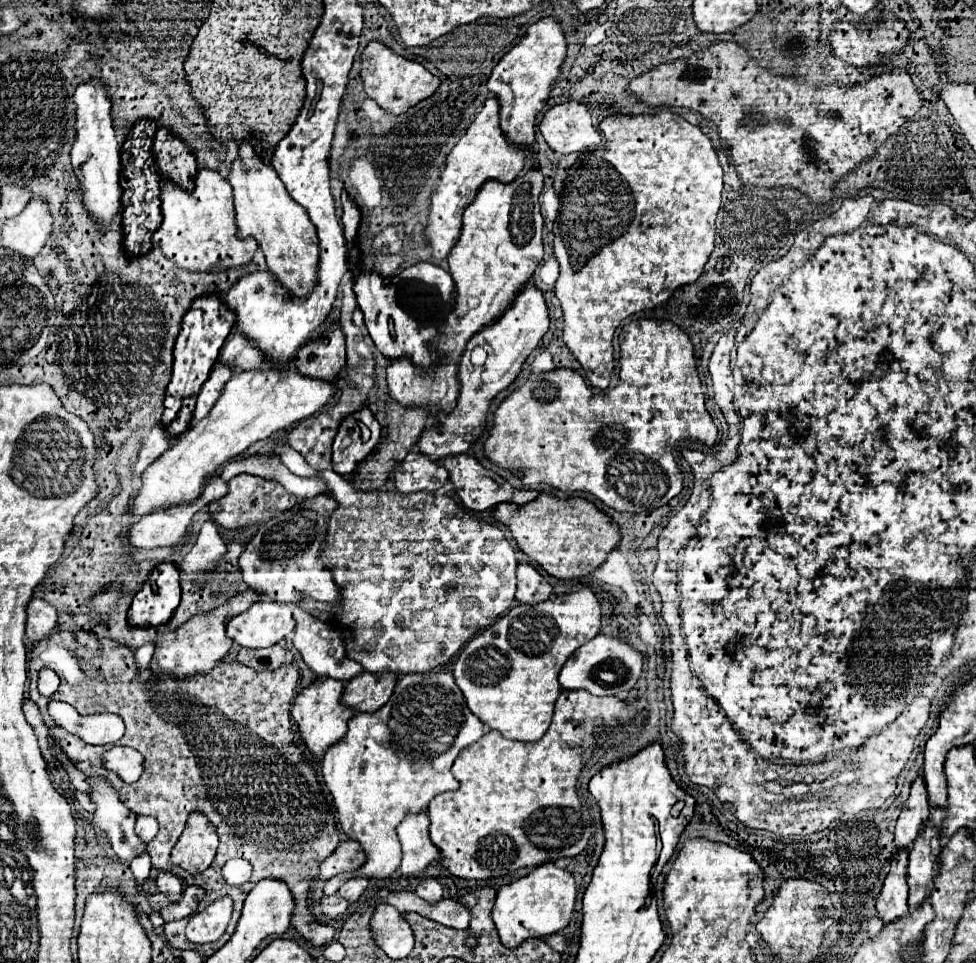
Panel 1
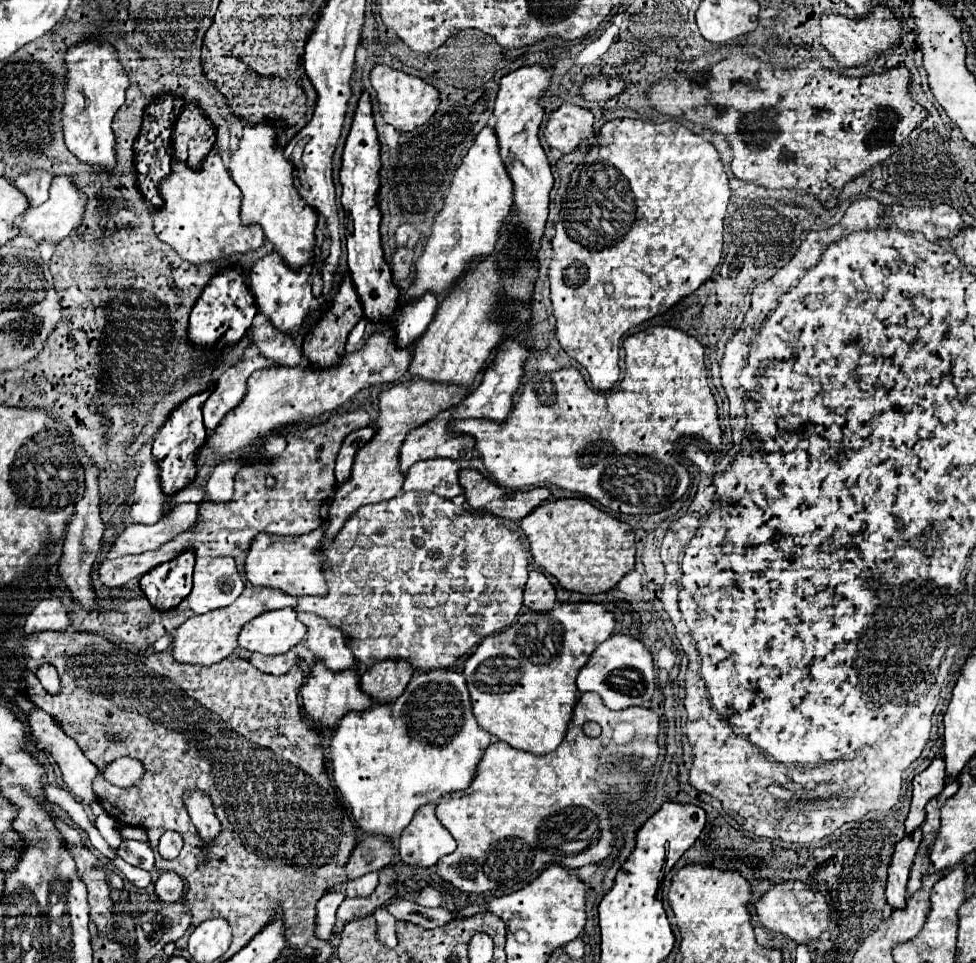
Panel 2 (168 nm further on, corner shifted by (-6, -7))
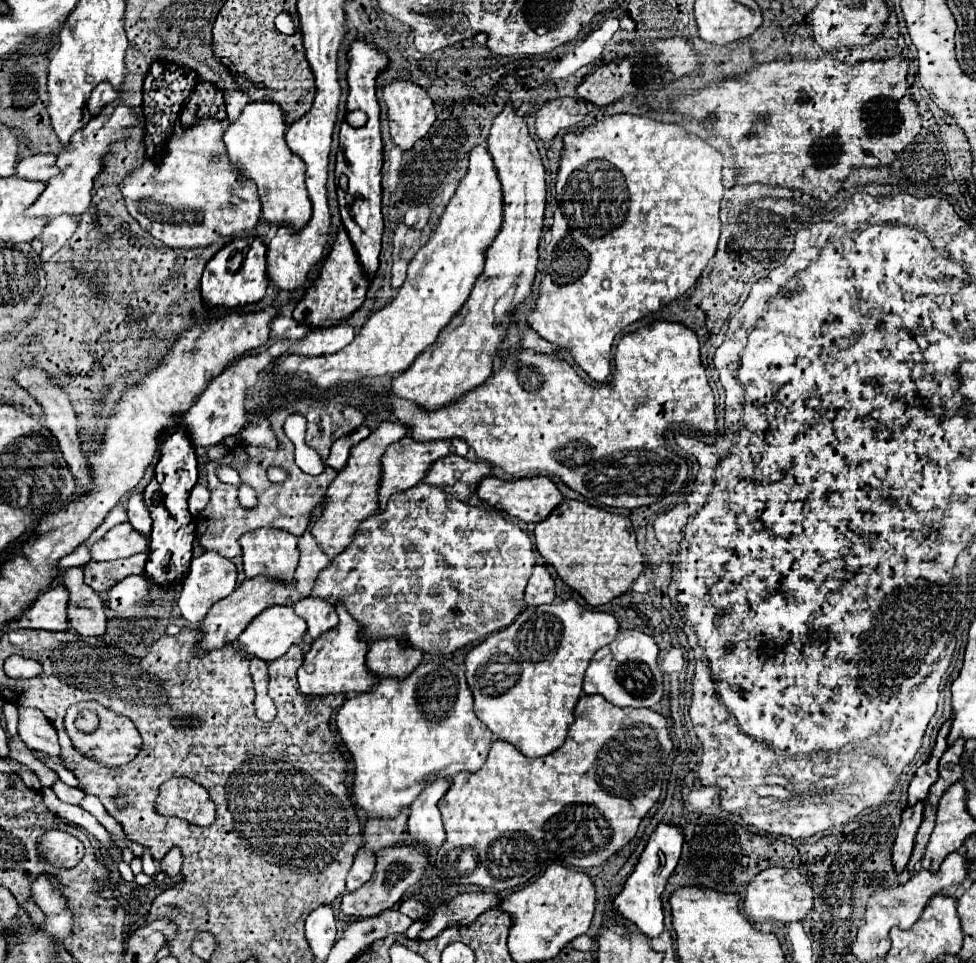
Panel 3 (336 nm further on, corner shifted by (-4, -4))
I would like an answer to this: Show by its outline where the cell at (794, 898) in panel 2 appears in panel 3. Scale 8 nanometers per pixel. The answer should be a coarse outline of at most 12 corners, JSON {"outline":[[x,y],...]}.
{"outline":[[769,867],[747,887],[751,919],[803,921],[813,889],[795,869]]}

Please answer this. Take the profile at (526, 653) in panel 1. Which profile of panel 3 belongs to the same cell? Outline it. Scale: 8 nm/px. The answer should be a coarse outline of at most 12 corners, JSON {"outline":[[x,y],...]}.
{"outline":[[527,607],[465,657],[475,715],[527,757],[559,749],[619,623]]}

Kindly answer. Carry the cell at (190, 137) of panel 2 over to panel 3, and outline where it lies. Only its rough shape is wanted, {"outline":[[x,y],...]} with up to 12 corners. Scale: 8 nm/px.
{"outline":[[197,83],[189,95],[181,125],[227,117],[223,93]]}

